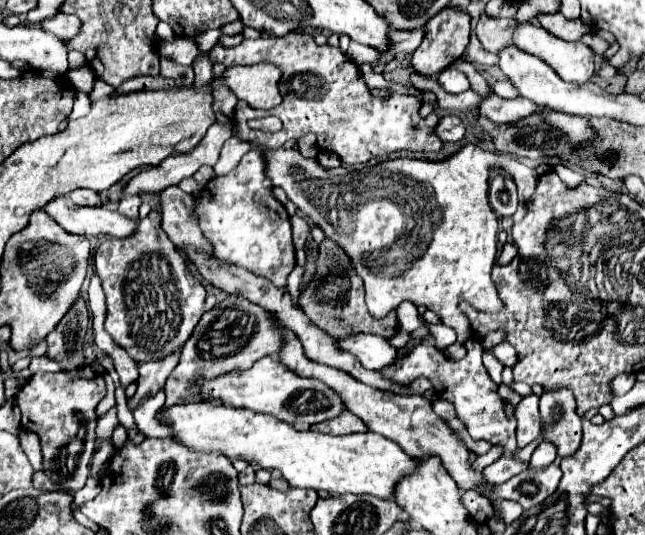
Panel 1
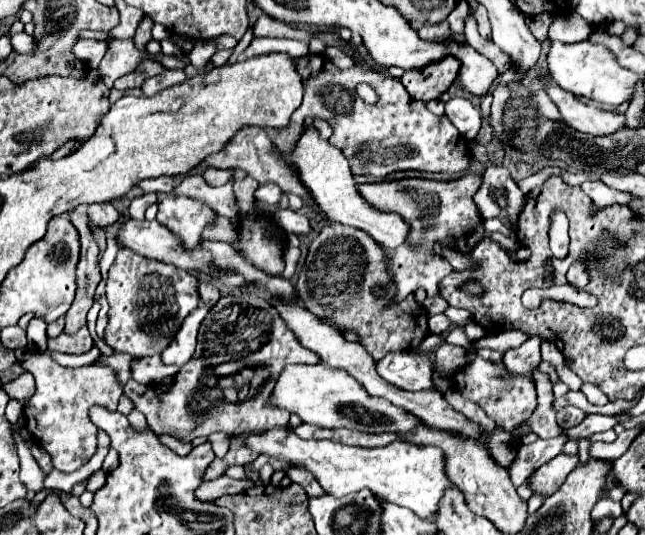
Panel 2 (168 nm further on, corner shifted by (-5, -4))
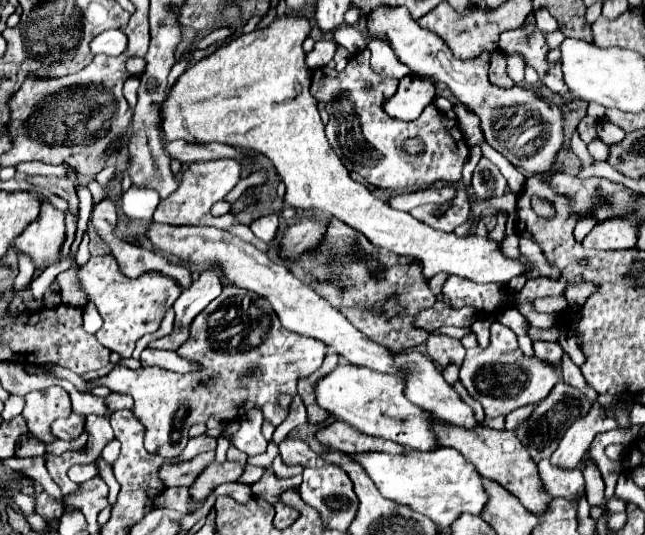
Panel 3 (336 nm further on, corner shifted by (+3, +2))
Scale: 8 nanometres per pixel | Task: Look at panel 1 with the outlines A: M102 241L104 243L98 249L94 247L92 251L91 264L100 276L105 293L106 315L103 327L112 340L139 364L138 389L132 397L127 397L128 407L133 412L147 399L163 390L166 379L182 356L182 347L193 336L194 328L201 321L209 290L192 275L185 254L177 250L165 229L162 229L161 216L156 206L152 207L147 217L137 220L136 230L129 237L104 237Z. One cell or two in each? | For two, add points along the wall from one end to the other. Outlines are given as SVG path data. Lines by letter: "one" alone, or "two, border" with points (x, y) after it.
A: two, border (180, 350), (178, 349), (160, 360), (139, 364)

